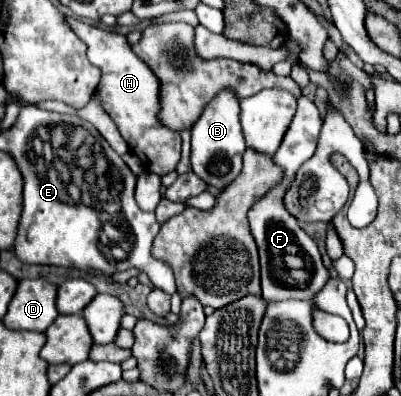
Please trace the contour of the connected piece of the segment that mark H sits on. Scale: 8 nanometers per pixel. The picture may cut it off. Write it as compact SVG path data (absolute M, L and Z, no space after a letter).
M68 19L68 23L74 29L74 33L78 33L78 37L88 45L88 51L86 51L88 61L102 71L100 85L96 87L100 105L108 113L108 117L116 123L120 135L130 145L130 151L140 157L142 167L146 171L152 171L156 175L166 175L174 171L180 161L182 139L178 131L166 129L166 125L162 125L158 119L158 111L160 111L158 77L132 51L132 45L128 43L126 35L110 29L102 29L102 27L92 27L78 19Z

